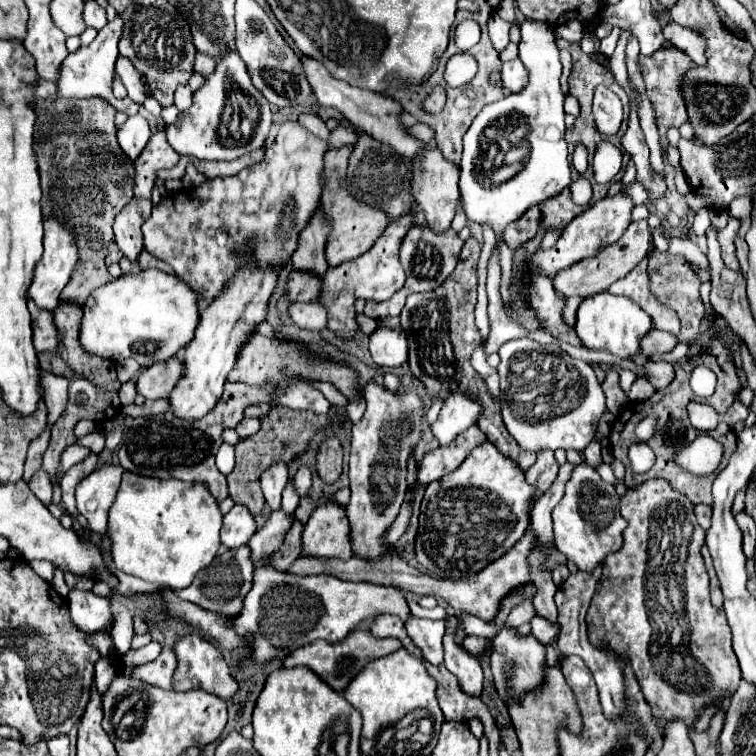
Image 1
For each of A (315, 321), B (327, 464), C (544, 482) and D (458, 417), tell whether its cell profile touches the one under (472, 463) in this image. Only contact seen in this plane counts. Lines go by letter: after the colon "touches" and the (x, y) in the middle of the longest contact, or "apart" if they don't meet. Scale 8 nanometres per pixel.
A: apart
B: apart
C: touches (529, 483)
D: apart

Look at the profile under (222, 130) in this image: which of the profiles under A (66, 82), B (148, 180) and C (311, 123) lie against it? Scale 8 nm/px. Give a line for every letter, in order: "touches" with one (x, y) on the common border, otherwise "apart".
A: apart
B: touches (169, 144)
C: apart

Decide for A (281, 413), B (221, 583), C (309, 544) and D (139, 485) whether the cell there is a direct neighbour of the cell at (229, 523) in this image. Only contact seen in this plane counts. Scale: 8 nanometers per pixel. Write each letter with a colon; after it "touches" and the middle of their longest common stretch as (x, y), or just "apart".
A: touches (246, 508)
B: touches (239, 546)
C: apart
D: touches (220, 529)

